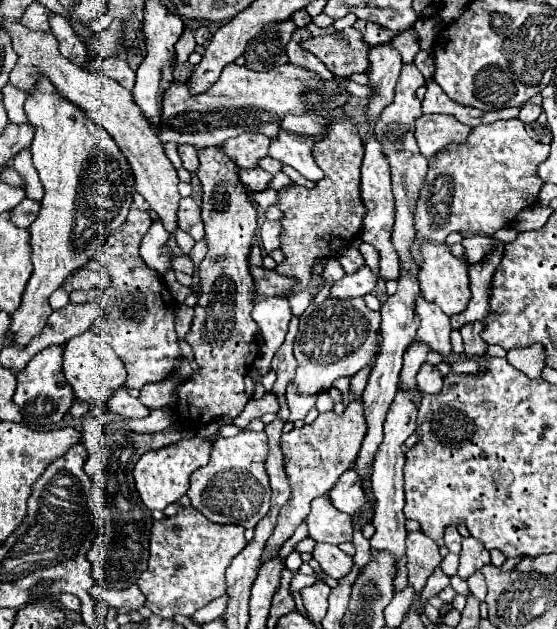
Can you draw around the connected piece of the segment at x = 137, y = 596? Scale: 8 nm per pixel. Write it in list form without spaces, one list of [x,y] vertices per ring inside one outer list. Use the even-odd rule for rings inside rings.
[[[95,585],[91,589],[91,597],[105,601],[109,607],[117,607],[117,609],[125,609],[125,611],[137,611],[145,603],[145,597],[137,585],[131,585],[131,587],[121,589],[121,591],[101,589],[99,585]]]

